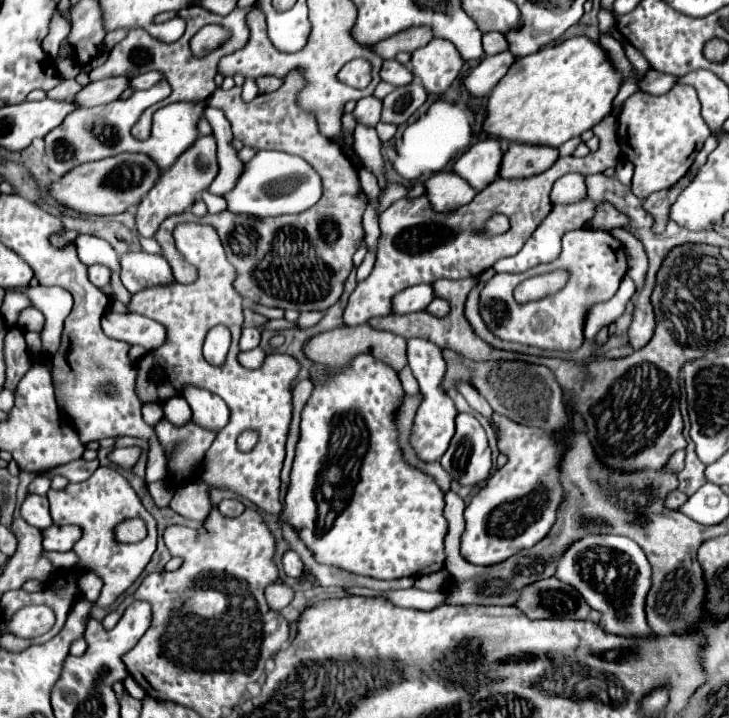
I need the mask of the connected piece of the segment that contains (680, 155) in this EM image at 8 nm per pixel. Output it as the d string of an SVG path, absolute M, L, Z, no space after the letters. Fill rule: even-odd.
M675 85L665 95L637 91L623 103L623 111L617 121L621 153L635 167L631 191L639 199L673 187L689 171L693 163L691 155L695 155L709 137L709 127L701 117L697 91L691 85Z

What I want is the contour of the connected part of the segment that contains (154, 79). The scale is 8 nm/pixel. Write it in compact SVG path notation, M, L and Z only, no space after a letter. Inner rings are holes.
M149 71L149 73L145 73L145 75L137 75L137 77L133 77L131 87L133 87L133 89L149 89L149 87L157 85L157 83L163 81L163 79L165 79L165 77L161 77L161 73L157 73L157 71Z

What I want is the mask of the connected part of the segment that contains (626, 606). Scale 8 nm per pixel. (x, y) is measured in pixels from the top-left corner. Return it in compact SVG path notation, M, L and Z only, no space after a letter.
M589 535L563 553L555 577L573 585L593 609L603 613L601 625L609 629L609 633L627 637L653 633L645 619L645 595L651 587L651 567L635 541L619 535Z

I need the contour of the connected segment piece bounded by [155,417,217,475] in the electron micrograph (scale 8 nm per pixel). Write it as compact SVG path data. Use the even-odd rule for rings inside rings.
M165 417L155 425L157 437L167 451L167 471L187 475L197 461L203 459L205 451L215 439L215 431L197 425L193 419L177 427Z

